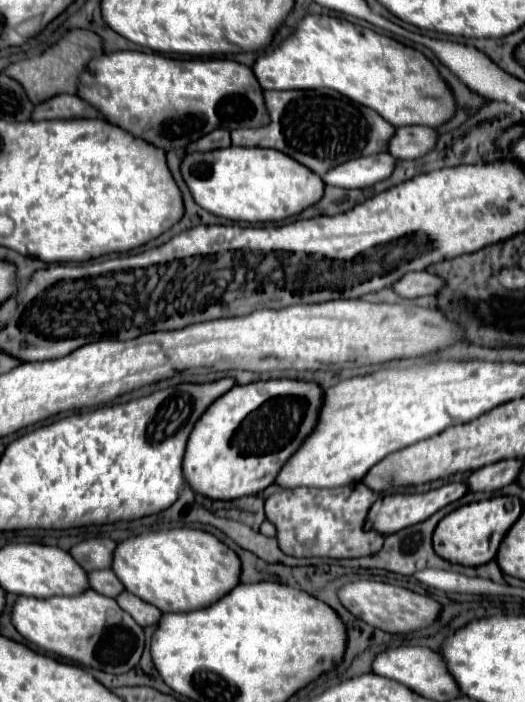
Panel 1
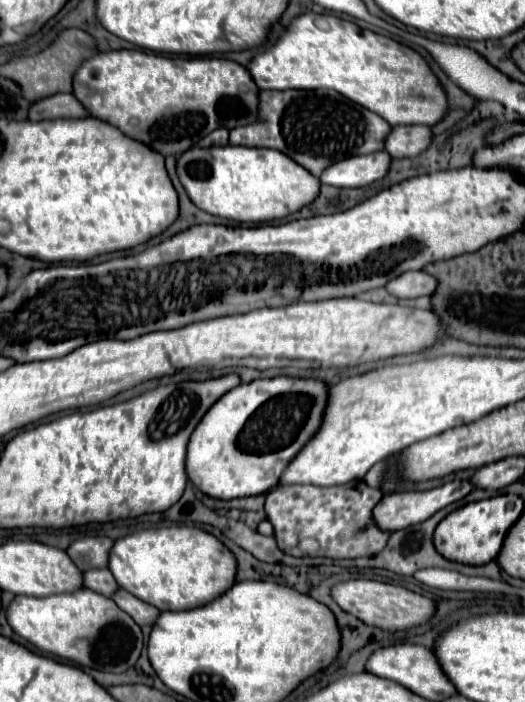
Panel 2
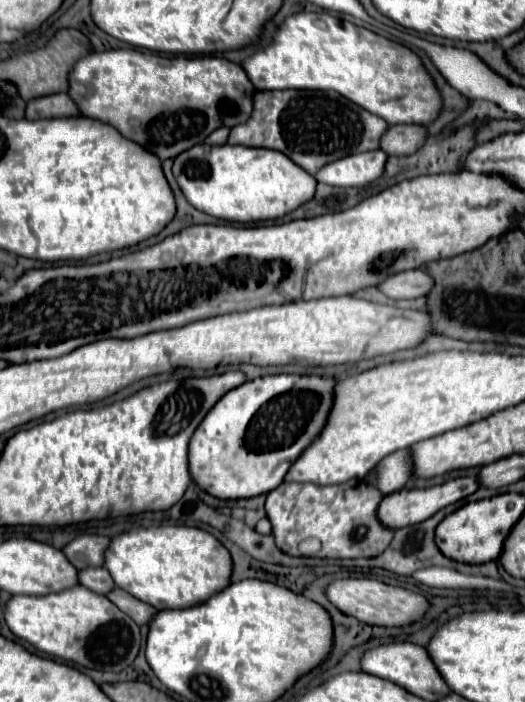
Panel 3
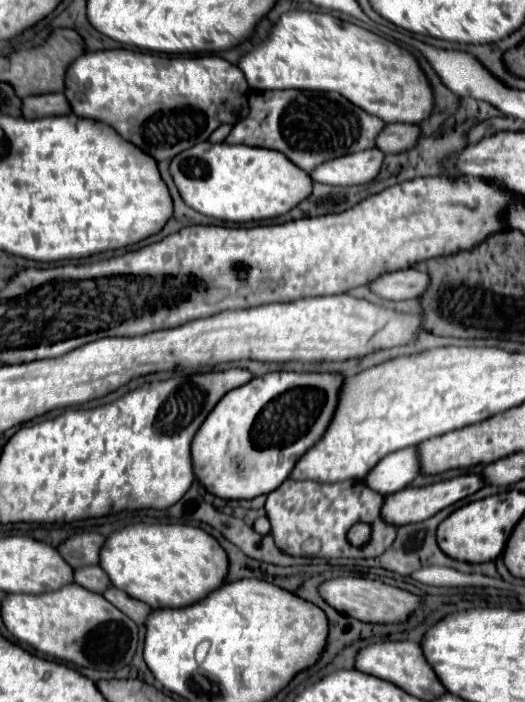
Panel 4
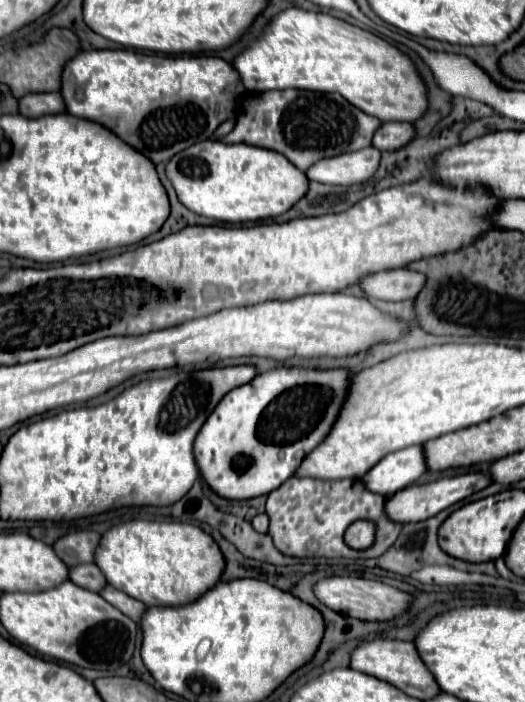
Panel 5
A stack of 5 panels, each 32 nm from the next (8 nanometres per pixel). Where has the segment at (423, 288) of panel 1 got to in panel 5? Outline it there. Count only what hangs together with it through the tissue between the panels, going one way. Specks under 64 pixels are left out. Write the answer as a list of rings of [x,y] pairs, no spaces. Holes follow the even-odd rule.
[[[408,268],[378,272],[372,276],[366,276],[360,282],[360,288],[364,288],[370,296],[380,300],[412,300],[416,298],[416,292],[424,288],[424,274],[412,272]]]

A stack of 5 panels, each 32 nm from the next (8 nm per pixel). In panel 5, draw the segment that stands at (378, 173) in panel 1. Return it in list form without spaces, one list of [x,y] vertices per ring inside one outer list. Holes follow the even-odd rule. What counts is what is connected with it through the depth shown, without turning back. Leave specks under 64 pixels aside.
[[[372,146],[358,152],[346,152],[316,162],[310,170],[306,170],[306,176],[310,180],[334,184],[334,186],[360,184],[372,178],[372,172],[376,172],[376,164],[380,164],[380,156],[382,156],[380,150]]]

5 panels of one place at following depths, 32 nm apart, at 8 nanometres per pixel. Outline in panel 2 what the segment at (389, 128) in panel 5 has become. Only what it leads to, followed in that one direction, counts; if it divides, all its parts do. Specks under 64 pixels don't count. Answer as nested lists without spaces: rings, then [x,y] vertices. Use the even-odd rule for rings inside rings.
[[[396,126],[386,138],[386,152],[392,158],[418,156],[432,144],[432,128],[428,126]]]

